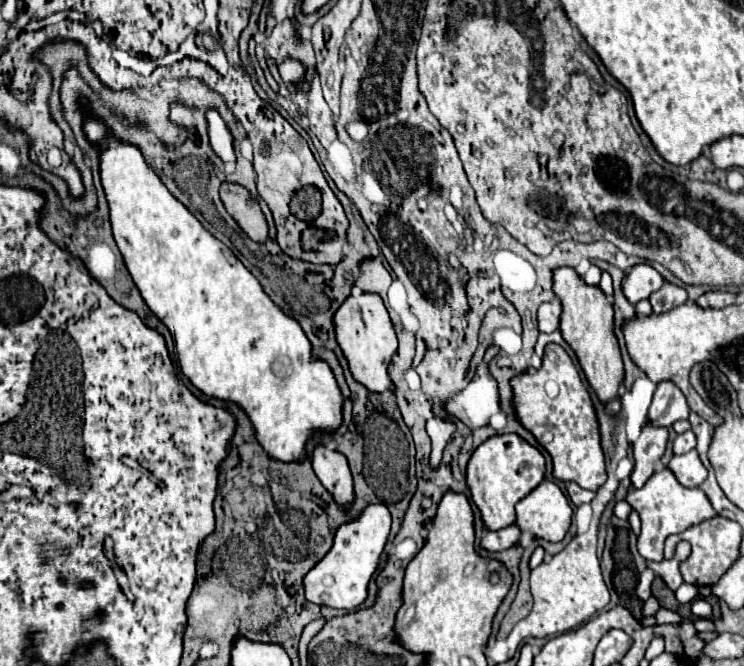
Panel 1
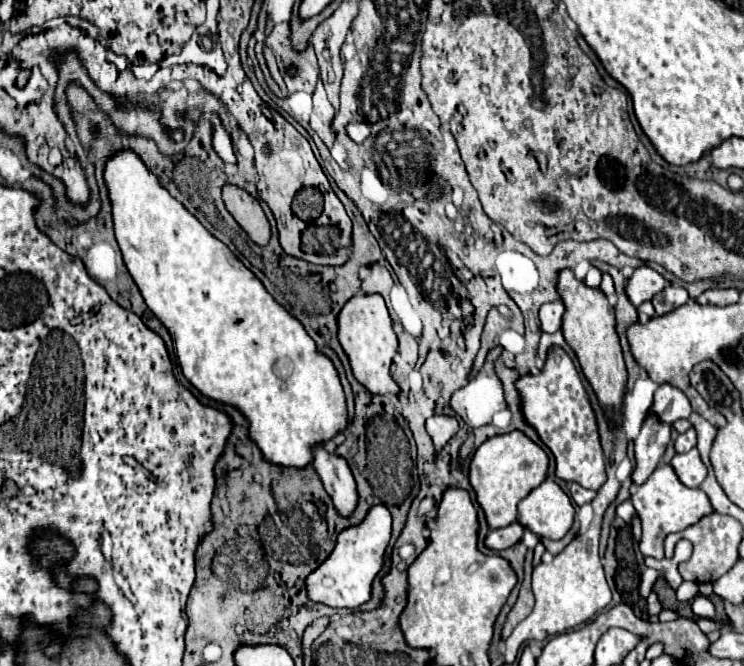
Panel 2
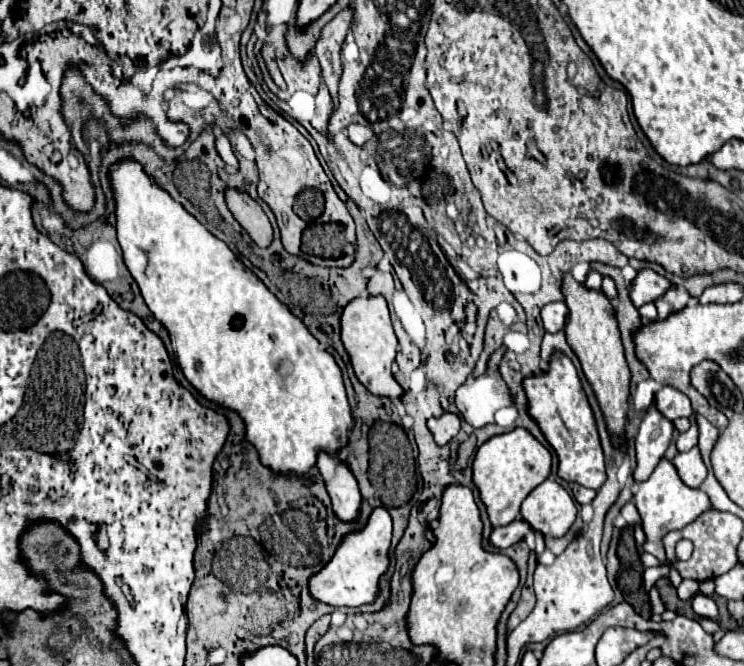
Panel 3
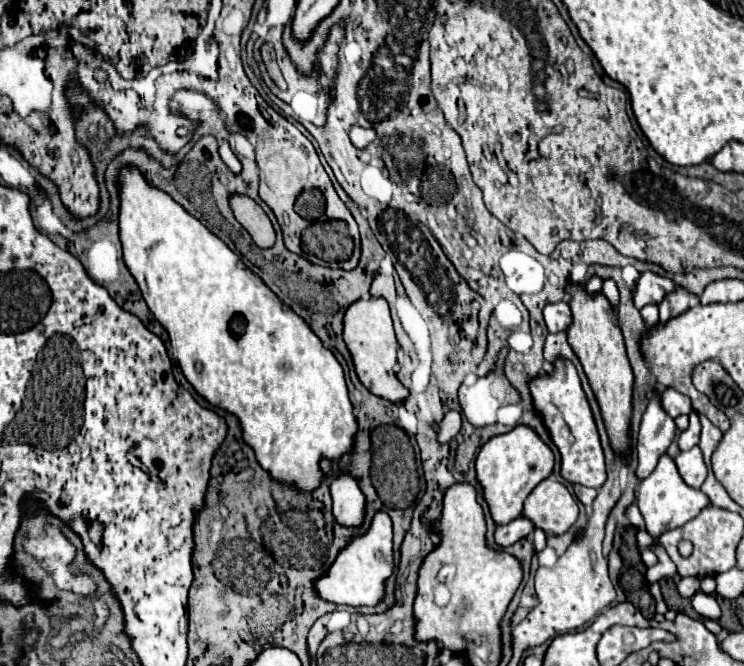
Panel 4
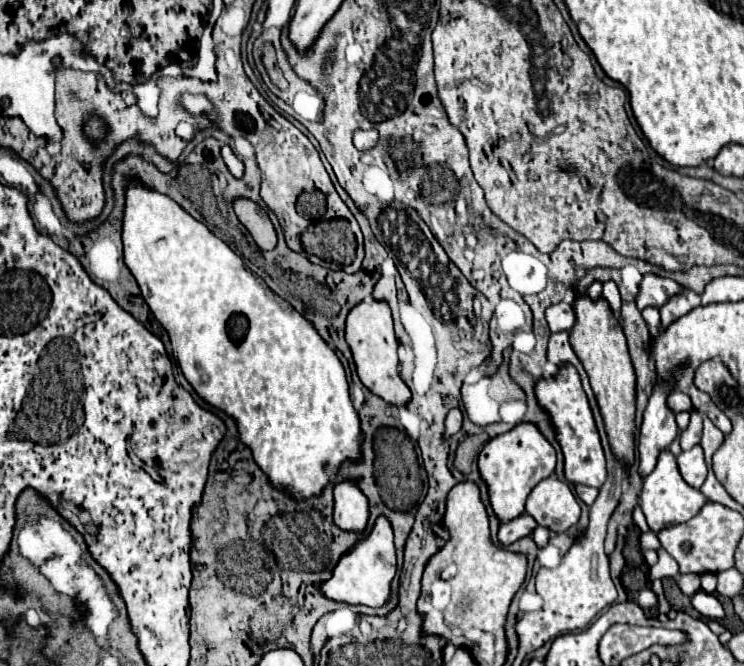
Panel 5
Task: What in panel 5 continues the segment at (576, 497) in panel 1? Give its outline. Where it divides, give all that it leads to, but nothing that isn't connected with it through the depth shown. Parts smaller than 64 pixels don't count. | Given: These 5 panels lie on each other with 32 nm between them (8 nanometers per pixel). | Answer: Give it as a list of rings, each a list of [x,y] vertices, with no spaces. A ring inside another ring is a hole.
[[[576,484],[576,494],[588,504],[592,506],[596,496],[598,496],[598,488],[592,488],[592,486],[584,486],[584,484]]]

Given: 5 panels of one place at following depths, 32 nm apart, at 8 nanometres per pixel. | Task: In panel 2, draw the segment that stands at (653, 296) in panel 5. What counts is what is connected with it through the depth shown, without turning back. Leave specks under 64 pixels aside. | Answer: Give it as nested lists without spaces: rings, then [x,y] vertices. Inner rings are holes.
[[[642,266],[642,268],[636,268],[632,278],[628,280],[626,294],[634,306],[640,306],[642,302],[652,300],[652,296],[662,292],[666,284],[668,282],[664,276],[660,276],[656,270],[652,270],[648,266]]]

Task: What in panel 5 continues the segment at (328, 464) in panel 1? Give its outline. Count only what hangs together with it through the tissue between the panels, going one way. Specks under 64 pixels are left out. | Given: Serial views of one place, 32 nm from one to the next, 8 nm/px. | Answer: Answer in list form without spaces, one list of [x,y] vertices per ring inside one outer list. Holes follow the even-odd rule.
[[[352,482],[334,486],[334,524],[340,530],[364,532],[368,516],[368,498]]]

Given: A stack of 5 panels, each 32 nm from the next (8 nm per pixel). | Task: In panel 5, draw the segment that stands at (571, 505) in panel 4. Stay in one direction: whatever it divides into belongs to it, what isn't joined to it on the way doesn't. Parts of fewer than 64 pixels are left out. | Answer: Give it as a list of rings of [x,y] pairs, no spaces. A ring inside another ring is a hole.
[[[544,478],[528,496],[526,512],[534,516],[540,526],[558,534],[578,522],[582,508],[566,482],[558,478]]]

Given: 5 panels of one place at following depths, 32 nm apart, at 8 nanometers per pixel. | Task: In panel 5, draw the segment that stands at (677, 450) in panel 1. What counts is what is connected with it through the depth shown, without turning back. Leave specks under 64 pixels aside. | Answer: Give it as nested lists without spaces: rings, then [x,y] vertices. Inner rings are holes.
[[[694,410],[688,428],[680,434],[680,446],[682,446],[682,450],[690,450],[692,446],[696,446],[700,442],[700,438],[702,438],[702,420],[704,420],[702,412]]]

